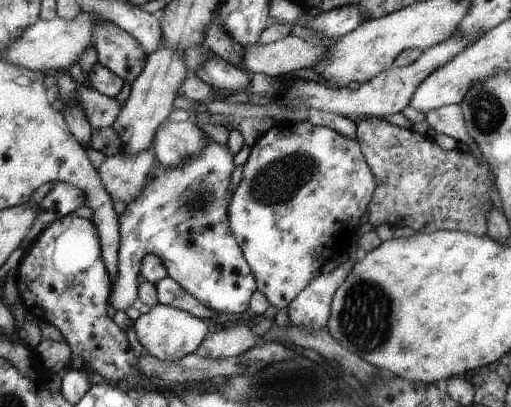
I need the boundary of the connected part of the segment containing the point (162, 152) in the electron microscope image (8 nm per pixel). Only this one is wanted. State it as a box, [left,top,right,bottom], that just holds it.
[153,120,207,169]

